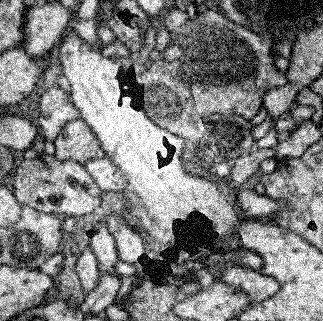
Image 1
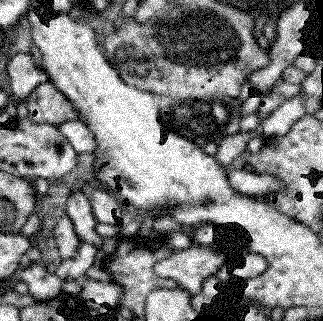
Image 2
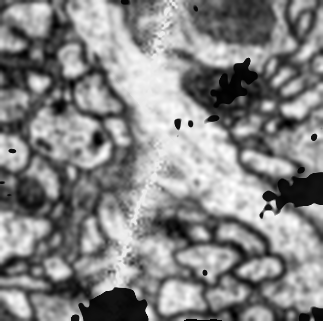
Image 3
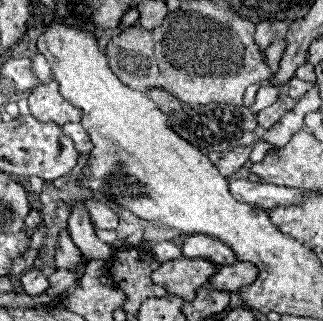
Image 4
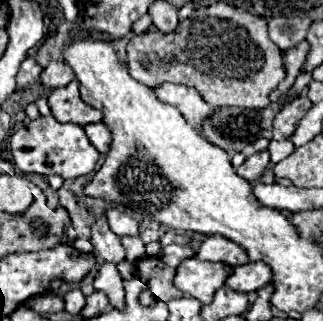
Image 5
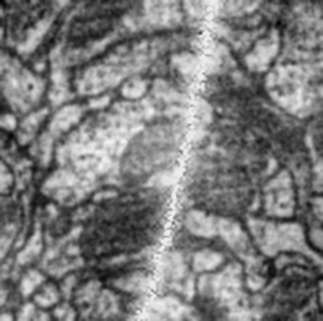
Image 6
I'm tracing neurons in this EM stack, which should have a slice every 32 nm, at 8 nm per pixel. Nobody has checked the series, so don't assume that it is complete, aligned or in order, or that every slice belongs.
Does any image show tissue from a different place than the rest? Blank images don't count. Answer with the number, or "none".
6

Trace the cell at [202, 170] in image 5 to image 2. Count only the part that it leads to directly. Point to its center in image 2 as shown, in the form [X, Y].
[138, 157]

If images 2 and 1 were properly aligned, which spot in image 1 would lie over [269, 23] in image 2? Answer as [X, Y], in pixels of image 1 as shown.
[287, 44]

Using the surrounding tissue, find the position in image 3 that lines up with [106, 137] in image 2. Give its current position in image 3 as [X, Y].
[149, 139]

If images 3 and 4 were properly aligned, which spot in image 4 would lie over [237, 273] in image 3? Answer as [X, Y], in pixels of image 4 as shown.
[213, 285]

